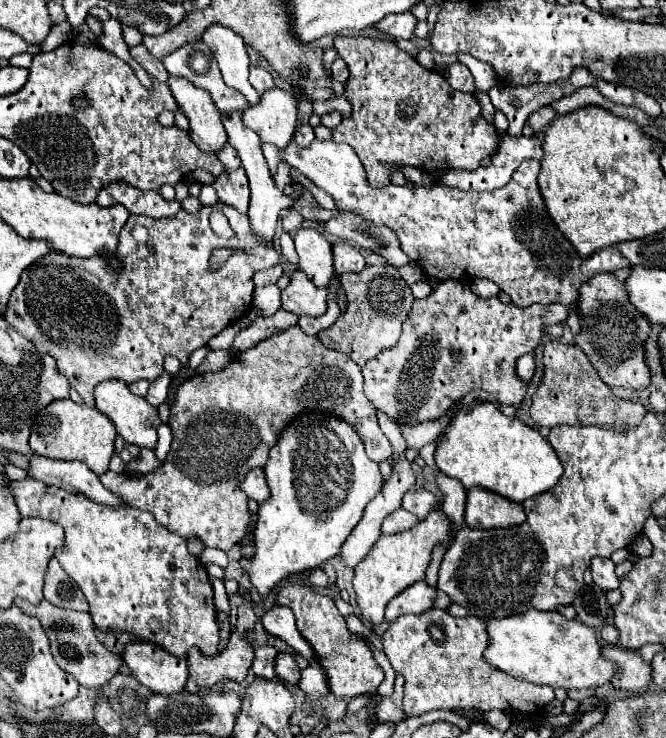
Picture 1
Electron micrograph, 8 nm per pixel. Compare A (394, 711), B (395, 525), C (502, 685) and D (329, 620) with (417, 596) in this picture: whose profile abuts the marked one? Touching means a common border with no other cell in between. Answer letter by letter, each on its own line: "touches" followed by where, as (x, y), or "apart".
A: apart
B: apart
C: touches (409, 613)
D: apart

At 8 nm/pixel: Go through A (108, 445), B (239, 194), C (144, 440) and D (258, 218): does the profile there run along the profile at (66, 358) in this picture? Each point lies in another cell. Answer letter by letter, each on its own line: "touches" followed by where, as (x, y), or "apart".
A: touches (89, 405)
B: touches (233, 207)
C: touches (101, 382)
D: touches (253, 231)

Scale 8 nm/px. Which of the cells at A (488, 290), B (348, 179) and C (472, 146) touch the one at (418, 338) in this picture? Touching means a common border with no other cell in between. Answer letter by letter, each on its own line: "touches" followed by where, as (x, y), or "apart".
A: touches (478, 295)
B: touches (541, 304)
C: apart

